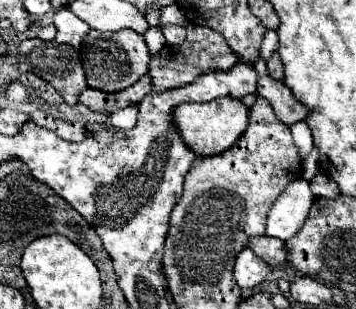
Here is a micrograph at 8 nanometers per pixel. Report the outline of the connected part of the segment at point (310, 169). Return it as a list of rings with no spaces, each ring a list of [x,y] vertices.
[[[314,146],[312,153],[308,156],[308,159],[303,163],[302,177],[310,181],[319,171],[319,152],[317,147]]]

